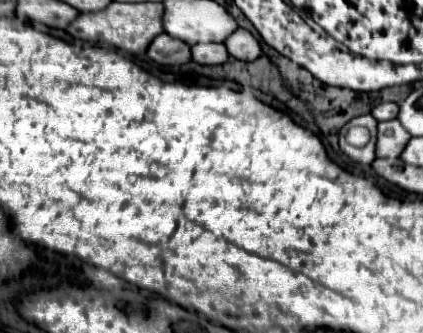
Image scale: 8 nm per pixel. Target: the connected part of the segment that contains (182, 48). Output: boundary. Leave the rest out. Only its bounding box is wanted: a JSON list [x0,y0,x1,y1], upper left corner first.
[147,34,191,64]

